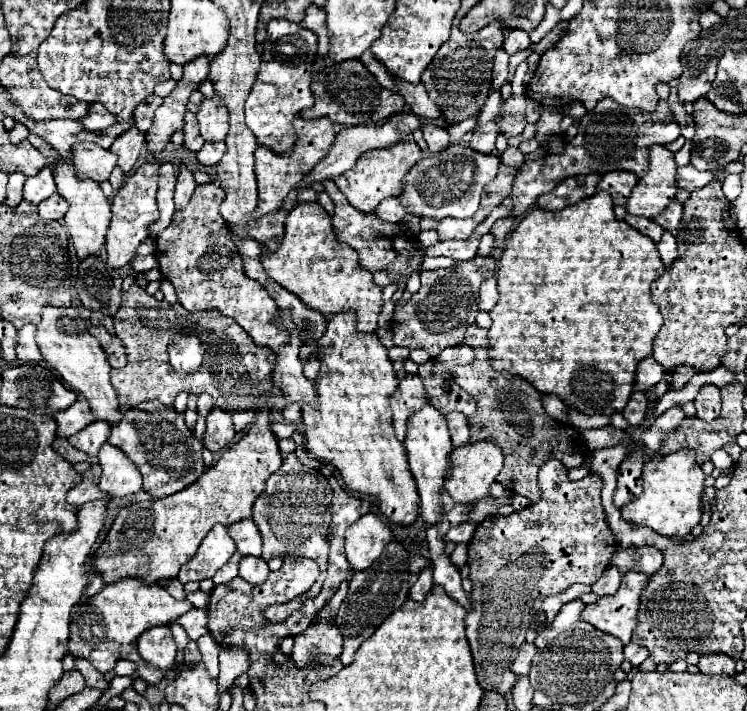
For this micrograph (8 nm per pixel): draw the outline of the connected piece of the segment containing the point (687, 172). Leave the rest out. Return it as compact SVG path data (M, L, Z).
M692 164L680 166L678 174L676 174L676 184L680 184L680 188L686 188L686 190L702 188L702 186L710 184L712 180L714 180L712 172L700 172L700 170L692 168Z

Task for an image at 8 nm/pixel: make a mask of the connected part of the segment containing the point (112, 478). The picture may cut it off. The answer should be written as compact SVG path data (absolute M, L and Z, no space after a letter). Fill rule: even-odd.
M106 442L98 452L98 460L102 466L102 476L98 482L100 490L108 492L110 496L130 496L142 488L142 474L136 470L136 464L120 448Z

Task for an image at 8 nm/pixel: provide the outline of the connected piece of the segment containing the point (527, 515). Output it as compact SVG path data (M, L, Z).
M548 460L540 468L538 484L544 492L538 504L532 504L510 516L488 516L484 522L480 522L480 526L476 526L476 532L472 536L474 540L468 544L470 580L474 584L470 600L474 608L466 616L466 636L474 656L478 684L486 692L508 694L516 684L518 676L510 670L510 666L520 644L524 644L524 634L528 630L528 612L534 600L562 592L566 586L576 582L596 582L610 564L612 554L620 550L620 544L614 538L600 504L602 478L598 474L588 474L586 478L574 482L568 478L568 470L560 460Z

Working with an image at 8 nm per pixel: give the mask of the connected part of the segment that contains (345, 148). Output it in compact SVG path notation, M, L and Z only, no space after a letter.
M402 112L402 114L394 114L394 116L390 116L388 120L384 120L382 124L368 124L368 126L350 126L350 128L342 128L340 132L338 132L338 136L336 136L336 144L332 146L332 152L328 152L328 160L324 160L324 164L320 164L320 168L316 168L316 172L312 172L312 176L306 176L306 180L304 180L304 184L300 186L300 188L306 188L306 186L310 186L310 182L314 182L314 180L326 180L326 178L336 178L336 176L340 176L340 174L344 174L346 170L350 170L354 164L356 164L356 160L362 156L362 154L366 154L366 152L370 152L370 150L378 150L378 148L392 148L392 146L396 146L404 136L408 136L408 134L412 134L416 128L420 128L422 124L420 124L420 118L416 116L416 114L406 114L406 112Z

